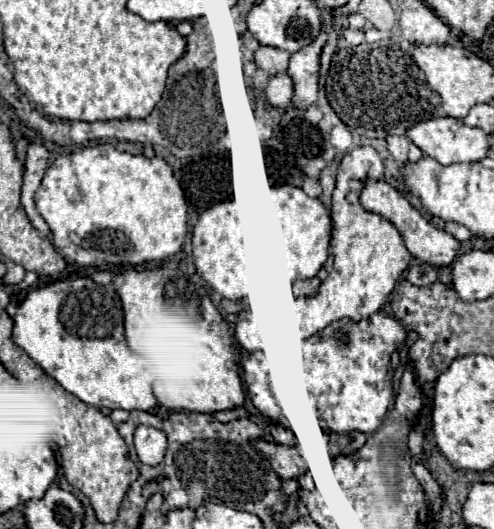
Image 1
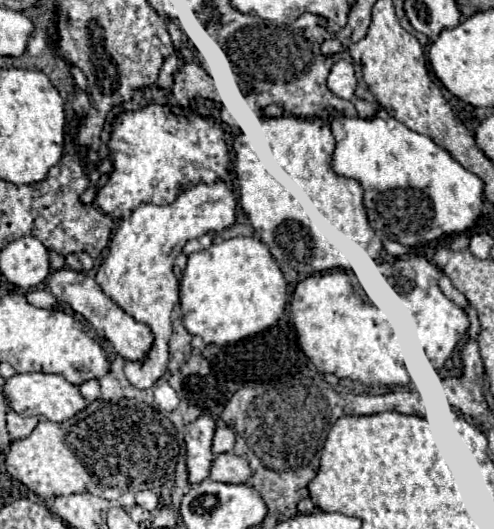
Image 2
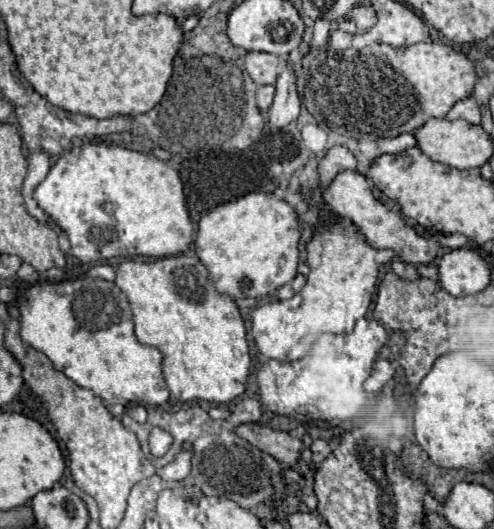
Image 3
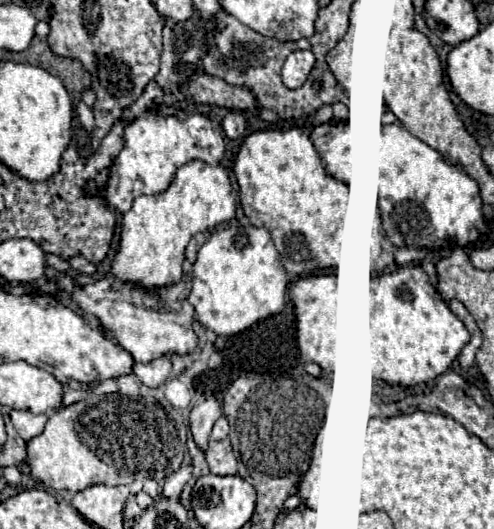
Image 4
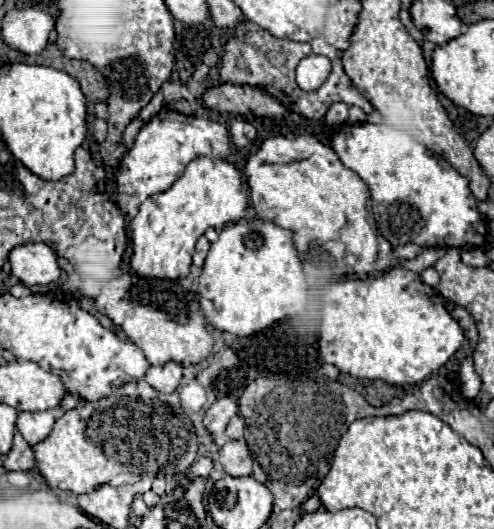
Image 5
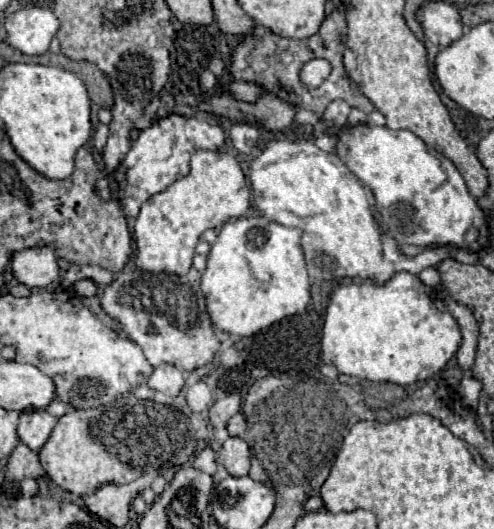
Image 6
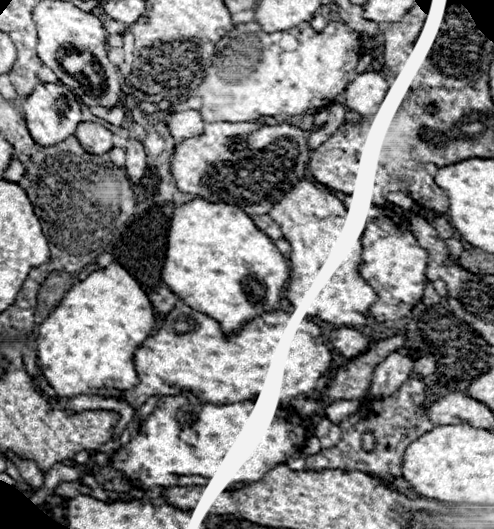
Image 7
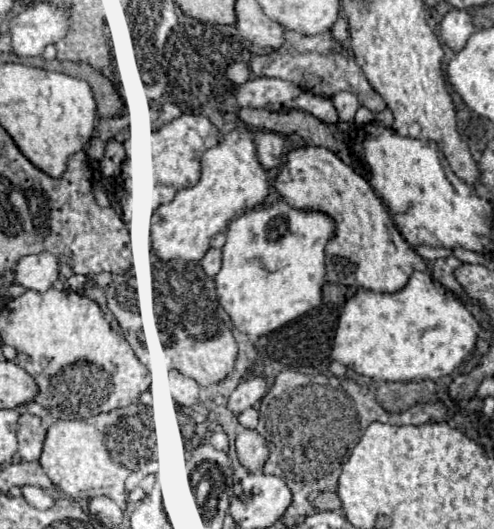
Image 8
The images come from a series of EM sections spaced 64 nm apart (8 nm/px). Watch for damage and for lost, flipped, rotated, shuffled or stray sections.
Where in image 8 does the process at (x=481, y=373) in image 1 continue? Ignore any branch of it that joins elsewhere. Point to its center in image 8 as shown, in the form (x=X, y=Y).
(x=50, y=115)

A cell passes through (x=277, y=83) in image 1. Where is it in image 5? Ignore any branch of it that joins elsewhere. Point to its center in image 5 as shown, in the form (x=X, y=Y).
(x=236, y=427)

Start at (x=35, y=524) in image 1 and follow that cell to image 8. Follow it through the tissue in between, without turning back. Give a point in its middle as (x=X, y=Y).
(x=457, y=27)

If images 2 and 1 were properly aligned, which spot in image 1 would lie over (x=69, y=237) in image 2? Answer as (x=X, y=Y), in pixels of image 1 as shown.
(x=429, y=297)

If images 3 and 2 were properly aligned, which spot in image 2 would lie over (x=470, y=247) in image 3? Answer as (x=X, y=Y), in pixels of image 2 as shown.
(x=19, y=290)

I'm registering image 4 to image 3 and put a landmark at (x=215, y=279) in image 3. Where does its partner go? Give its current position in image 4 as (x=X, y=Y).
(x=265, y=247)

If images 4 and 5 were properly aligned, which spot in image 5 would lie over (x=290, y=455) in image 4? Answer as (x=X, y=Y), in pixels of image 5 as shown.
(x=308, y=457)

